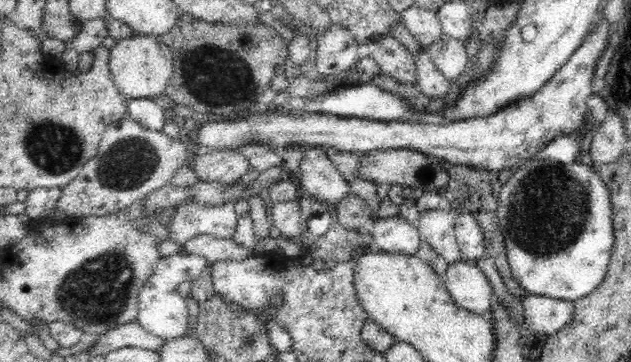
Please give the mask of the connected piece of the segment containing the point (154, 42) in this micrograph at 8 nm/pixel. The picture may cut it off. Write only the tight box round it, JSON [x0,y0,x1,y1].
[109,34,174,100]

